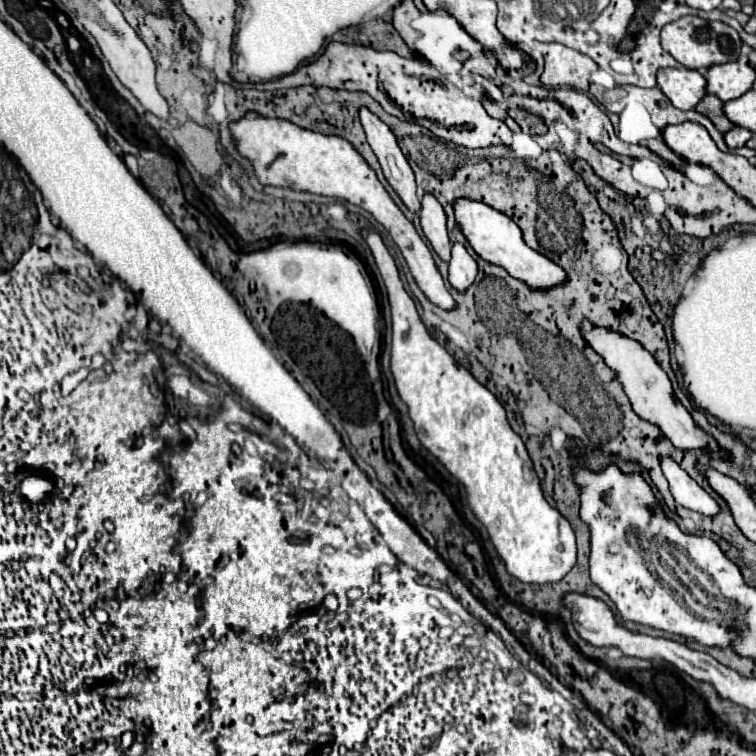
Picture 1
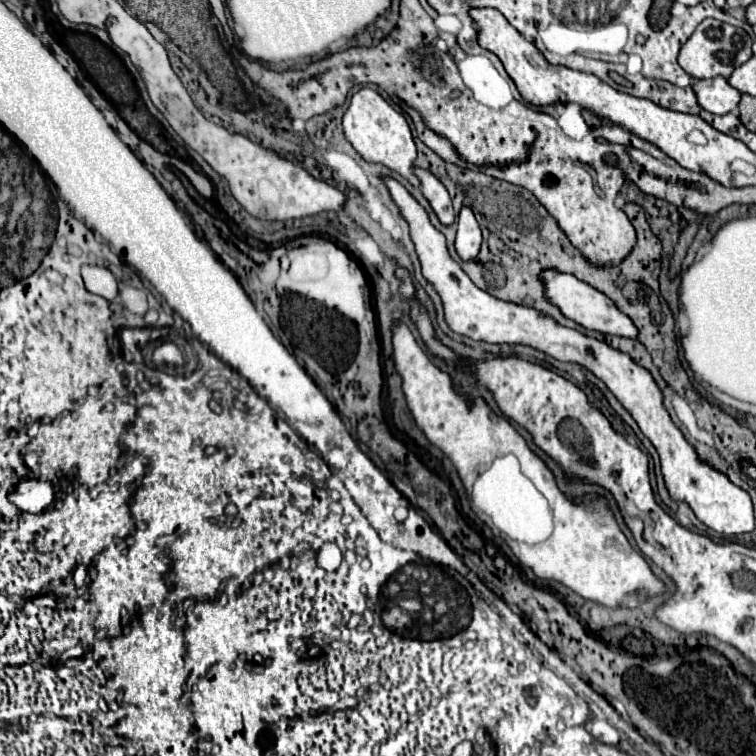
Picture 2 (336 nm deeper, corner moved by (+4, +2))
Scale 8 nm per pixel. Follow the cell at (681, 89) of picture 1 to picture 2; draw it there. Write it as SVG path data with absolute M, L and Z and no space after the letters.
M724 77L714 79L700 79L692 85L692 91L698 99L698 105L710 113L724 115L738 107L740 93L728 85Z

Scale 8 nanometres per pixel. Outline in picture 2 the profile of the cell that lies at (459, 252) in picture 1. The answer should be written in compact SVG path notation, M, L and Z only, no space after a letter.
M462 207L458 215L458 233L456 233L456 253L462 261L476 259L482 243L482 233L478 227L478 221L474 219L474 213L470 207Z

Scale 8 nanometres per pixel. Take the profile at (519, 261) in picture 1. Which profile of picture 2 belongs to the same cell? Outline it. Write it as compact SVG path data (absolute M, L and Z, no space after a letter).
M550 267L550 269L540 271L540 281L544 287L544 299L550 305L556 305L564 317L576 321L578 325L600 331L600 333L610 333L610 335L620 335L620 337L630 337L630 339L634 339L638 335L638 329L634 327L634 323L624 313L620 313L616 309L616 305L604 293L594 289L586 281L580 281L576 275L562 273L562 271Z

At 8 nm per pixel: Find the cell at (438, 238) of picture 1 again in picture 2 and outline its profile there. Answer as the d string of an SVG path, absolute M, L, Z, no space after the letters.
M414 167L414 175L420 179L420 191L428 199L432 211L440 219L442 225L452 225L454 223L454 211L452 211L452 201L448 197L446 187L426 169Z

